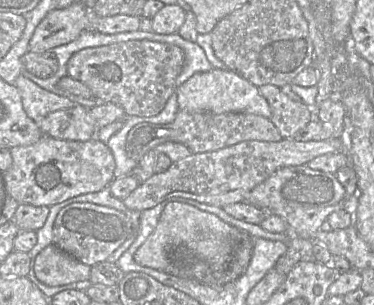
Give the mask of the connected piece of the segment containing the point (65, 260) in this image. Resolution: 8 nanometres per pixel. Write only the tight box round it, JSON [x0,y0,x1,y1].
[34,243,90,287]

